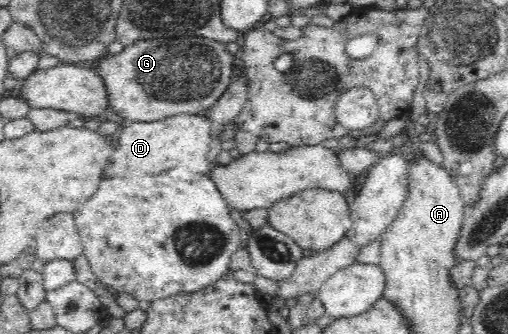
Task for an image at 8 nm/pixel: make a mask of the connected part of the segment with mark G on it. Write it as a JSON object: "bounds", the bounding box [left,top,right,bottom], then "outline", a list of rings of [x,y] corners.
{"bounds":[94,37,234,123],"outline":[[[202,37],[156,39],[137,42],[124,48],[119,54],[101,59],[94,69],[107,84],[111,108],[119,116],[134,122],[152,123],[176,115],[202,115],[223,97],[233,83],[234,55],[226,49],[226,44]]]}

